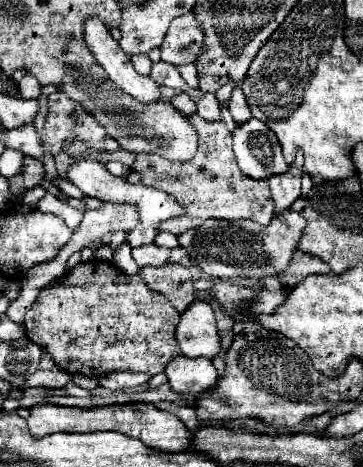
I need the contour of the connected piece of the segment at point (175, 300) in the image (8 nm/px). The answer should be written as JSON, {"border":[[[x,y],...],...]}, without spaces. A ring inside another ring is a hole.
{"border":[[[171,264],[171,268],[143,268],[141,276],[151,290],[167,296],[179,314],[195,302],[193,278],[181,264]]]}

